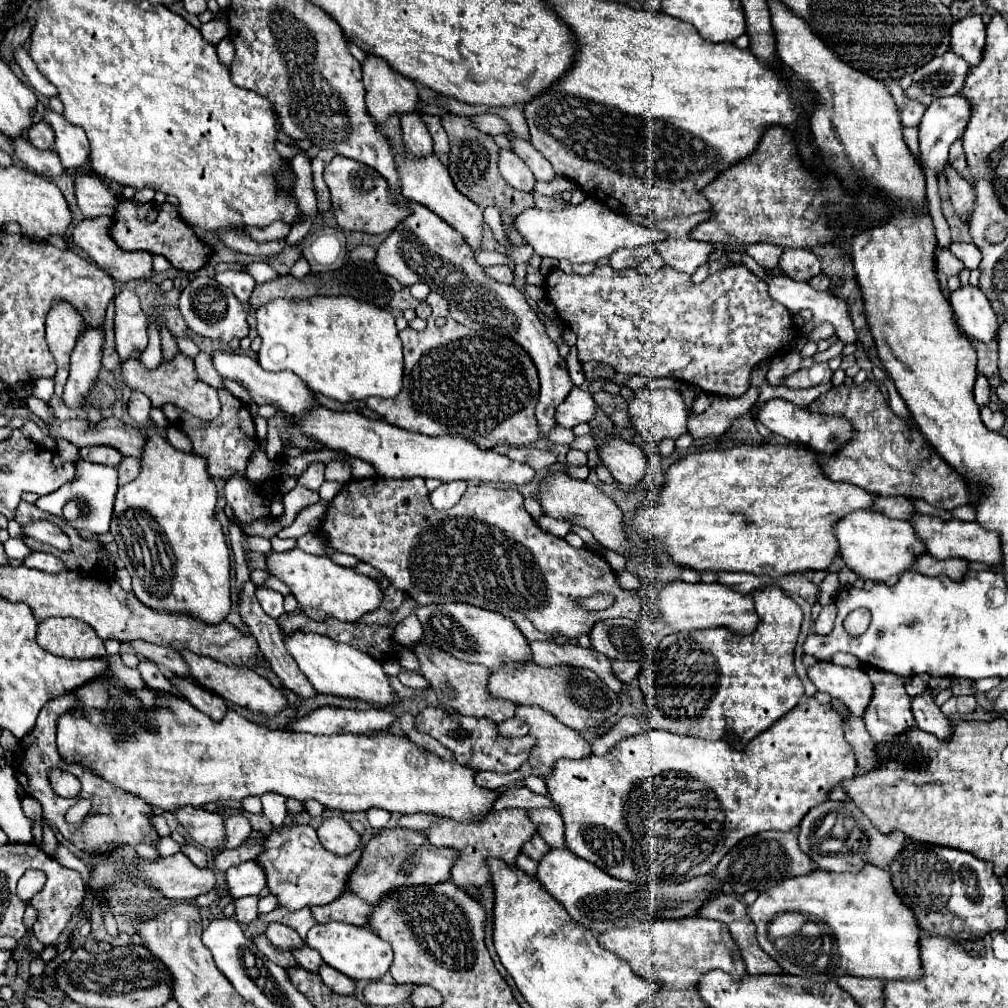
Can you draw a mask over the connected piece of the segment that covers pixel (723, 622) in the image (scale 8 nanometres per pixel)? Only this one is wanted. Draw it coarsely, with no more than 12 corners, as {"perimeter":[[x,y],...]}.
{"perimeter":[[668,583],[658,595],[674,631],[754,633],[754,599],[722,583]]}

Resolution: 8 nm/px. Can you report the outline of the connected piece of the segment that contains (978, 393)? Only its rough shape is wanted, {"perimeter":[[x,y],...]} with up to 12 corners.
{"perimeter":[[976,379],[974,397],[978,405],[990,401],[988,379]]}

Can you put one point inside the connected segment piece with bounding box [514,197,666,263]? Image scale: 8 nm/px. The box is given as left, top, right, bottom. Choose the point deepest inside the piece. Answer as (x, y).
(589, 231)

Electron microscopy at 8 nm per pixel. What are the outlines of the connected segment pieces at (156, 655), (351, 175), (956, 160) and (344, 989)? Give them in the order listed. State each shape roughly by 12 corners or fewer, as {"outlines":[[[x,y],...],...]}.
{"outlines":[[[132,641],[132,649],[148,661],[164,665],[178,677],[190,669],[182,655],[170,647]],[[342,155],[324,171],[342,229],[392,231],[410,215],[376,169]],[[962,139],[952,143],[948,163],[958,171],[966,169]],[[330,965],[318,975],[334,993],[354,995],[356,981]]]}

